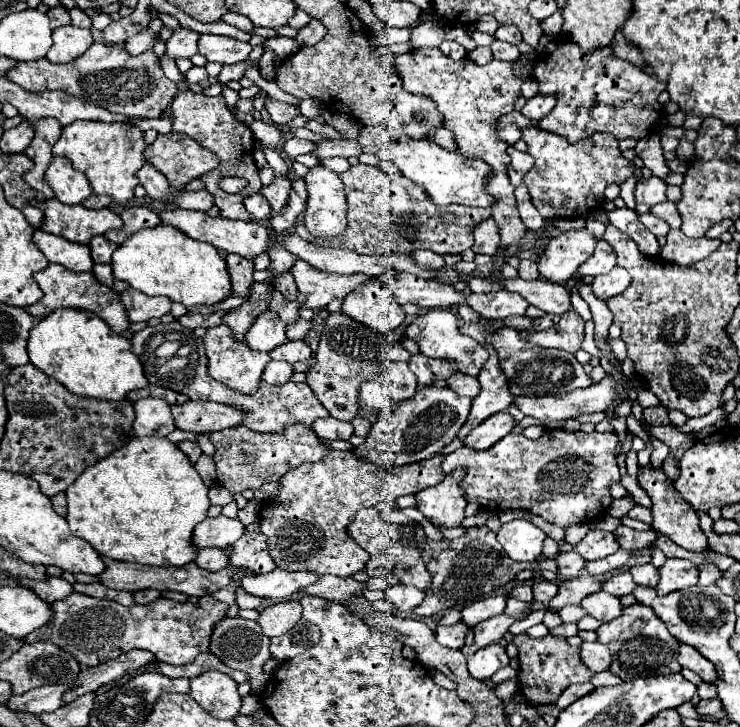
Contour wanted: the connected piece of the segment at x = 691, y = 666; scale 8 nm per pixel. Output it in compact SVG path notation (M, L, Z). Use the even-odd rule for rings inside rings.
M680 644L680 650L678 650L678 664L682 668L688 668L692 672L696 672L698 676L702 676L704 682L712 684L716 682L716 670L712 666L712 662L708 662L694 646L690 644Z

